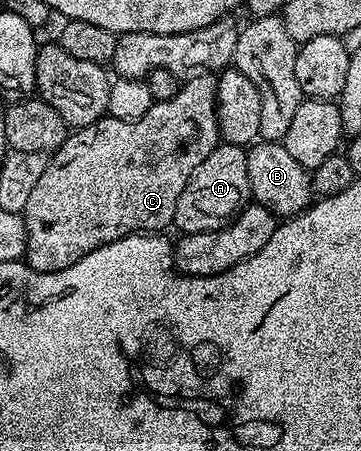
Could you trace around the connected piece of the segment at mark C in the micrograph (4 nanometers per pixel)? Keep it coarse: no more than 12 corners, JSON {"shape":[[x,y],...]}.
{"shape":[[213,73],[50,154],[27,266],[162,232],[220,144]]}

